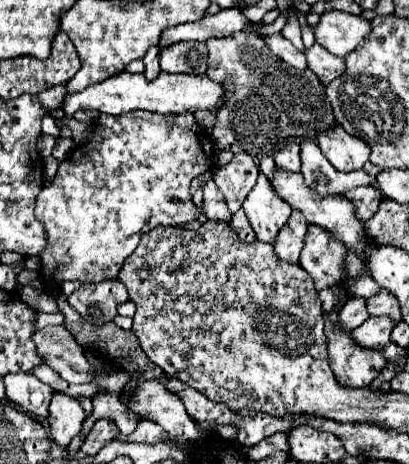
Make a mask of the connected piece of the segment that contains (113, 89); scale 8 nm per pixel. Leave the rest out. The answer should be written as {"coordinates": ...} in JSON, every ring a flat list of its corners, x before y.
{"coordinates":[[117,73,113,77,107,77,105,81,87,87,79,93,67,93,63,99,63,113,67,119,71,119,81,109,95,109,107,115,123,115,133,109,147,109,155,113,195,113,199,109,213,111,223,97,223,87,215,81,211,81,207,75,187,75,187,73,161,73,157,81,147,81,145,75,131,75,131,73]]}

